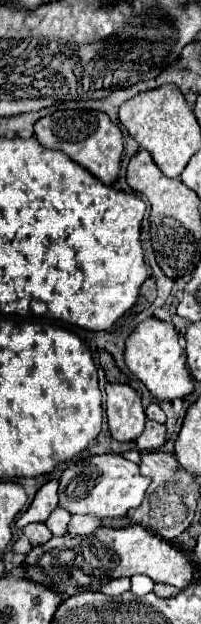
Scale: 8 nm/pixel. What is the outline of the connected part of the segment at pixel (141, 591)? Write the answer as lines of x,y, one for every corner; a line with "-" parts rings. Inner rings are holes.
133,576
131,578
131,590
137,594
137,596
145,596
153,590
155,582
151,582
147,576

